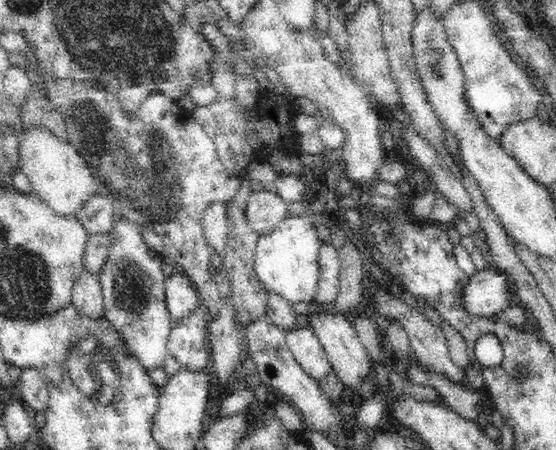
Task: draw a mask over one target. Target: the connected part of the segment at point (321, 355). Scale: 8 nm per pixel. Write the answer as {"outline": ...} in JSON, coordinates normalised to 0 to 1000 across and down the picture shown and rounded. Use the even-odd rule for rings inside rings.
{"outline":[[[558,720],[522,731],[513,749],[523,784],[556,833],[576,844],[594,827],[597,818],[590,784],[579,769],[570,736]]]}

